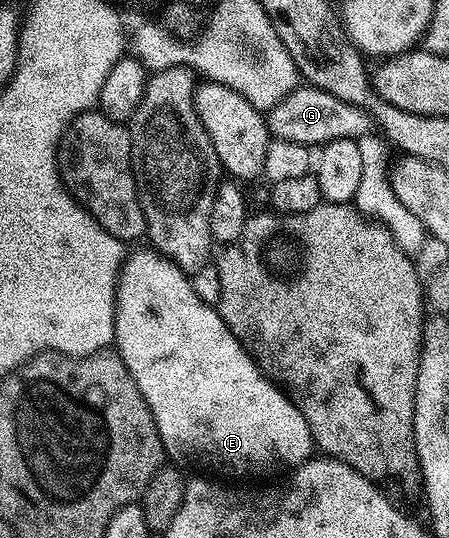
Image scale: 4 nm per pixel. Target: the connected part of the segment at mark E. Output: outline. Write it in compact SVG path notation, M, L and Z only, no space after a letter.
M143 246L139 252L134 252L125 257L122 268L118 271L118 289L116 290L116 302L114 303L114 344L118 357L128 366L140 394L144 394L144 402L148 402L148 410L156 422L156 430L162 439L162 446L167 457L183 456L194 464L203 464L206 468L215 468L218 472L231 472L234 476L250 476L253 472L278 472L281 468L293 470L315 455L316 445L312 434L308 430L308 422L304 422L304 414L296 410L286 393L278 385L272 383L259 369L245 346L237 340L228 330L228 326L222 320L215 305L200 300L191 284L191 277L176 266L166 256Z

